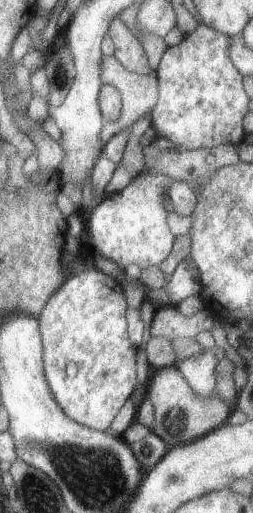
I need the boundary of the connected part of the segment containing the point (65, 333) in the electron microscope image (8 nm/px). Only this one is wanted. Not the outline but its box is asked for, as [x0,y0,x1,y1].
[40,265,136,431]

